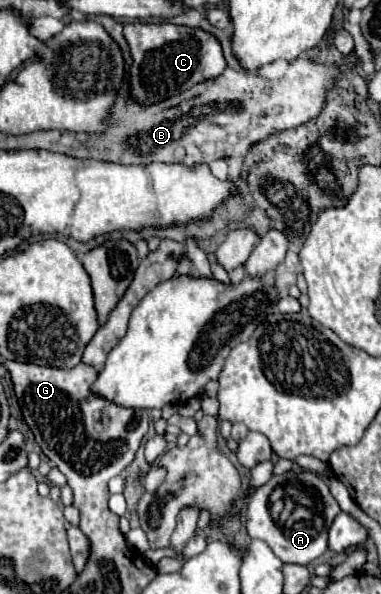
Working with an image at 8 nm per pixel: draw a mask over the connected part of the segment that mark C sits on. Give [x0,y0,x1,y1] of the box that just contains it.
[124,23,226,105]

